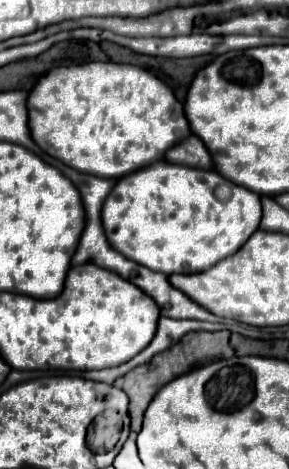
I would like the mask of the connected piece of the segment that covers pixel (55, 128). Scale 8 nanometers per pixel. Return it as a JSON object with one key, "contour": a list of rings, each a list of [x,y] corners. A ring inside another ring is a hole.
{"contour":[[[134,65],[54,67],[36,81],[26,109],[32,139],[44,153],[80,173],[108,179],[120,179],[164,159],[170,147],[190,135],[184,109],[172,89]]]}

